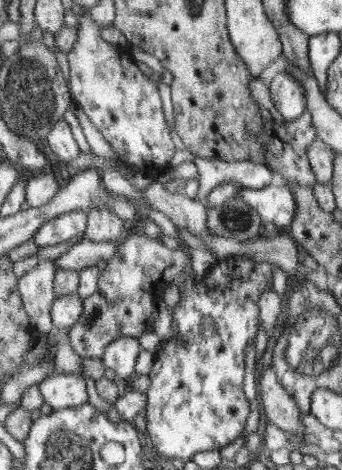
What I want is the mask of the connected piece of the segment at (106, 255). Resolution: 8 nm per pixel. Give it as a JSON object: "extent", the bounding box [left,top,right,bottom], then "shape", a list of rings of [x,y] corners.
{"extent":[55,239,119,271],"shape":[[[81,239],[79,242],[67,249],[66,253],[55,259],[57,270],[81,271],[81,269],[96,266],[98,261],[109,262],[113,254],[117,252],[119,243],[91,241]]]}

